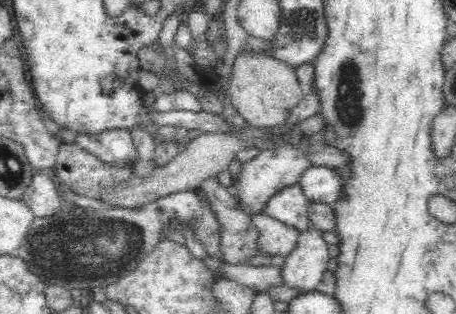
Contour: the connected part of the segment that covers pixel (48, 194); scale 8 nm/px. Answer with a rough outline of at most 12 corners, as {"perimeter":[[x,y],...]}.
{"perimeter":[[36,173],[21,200],[35,217],[60,211],[59,183]]}

